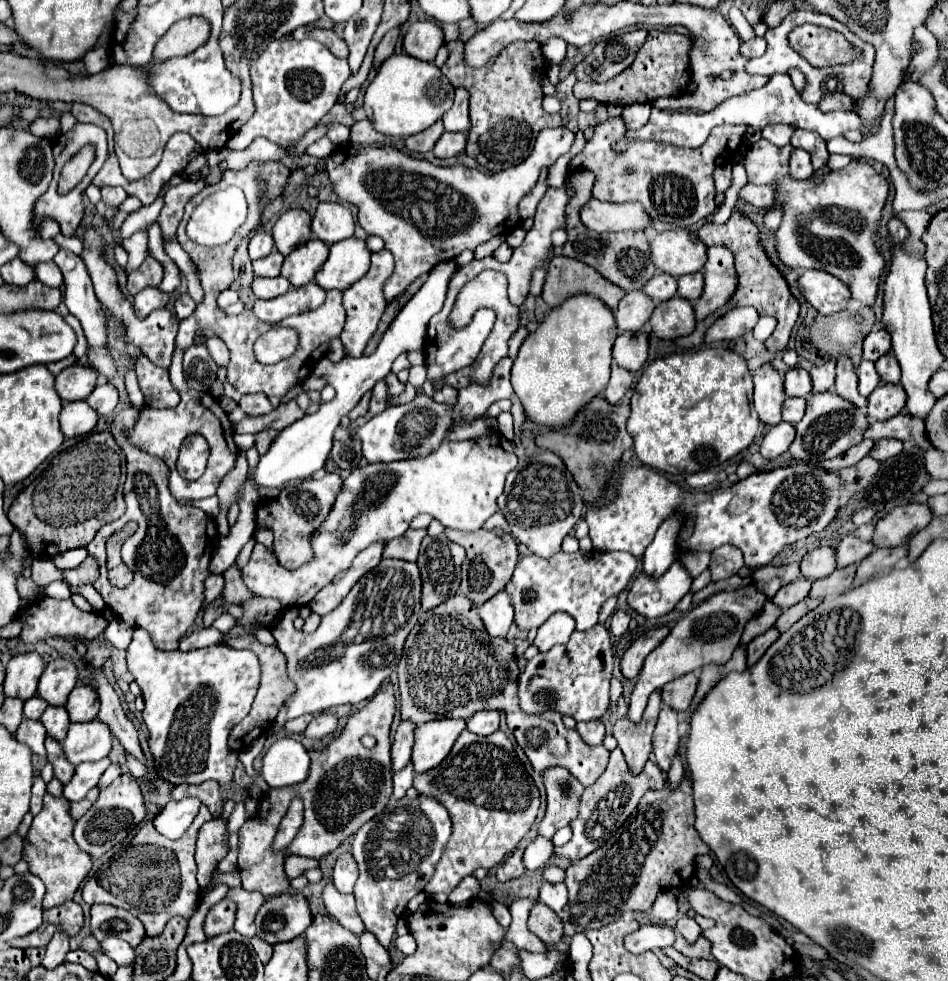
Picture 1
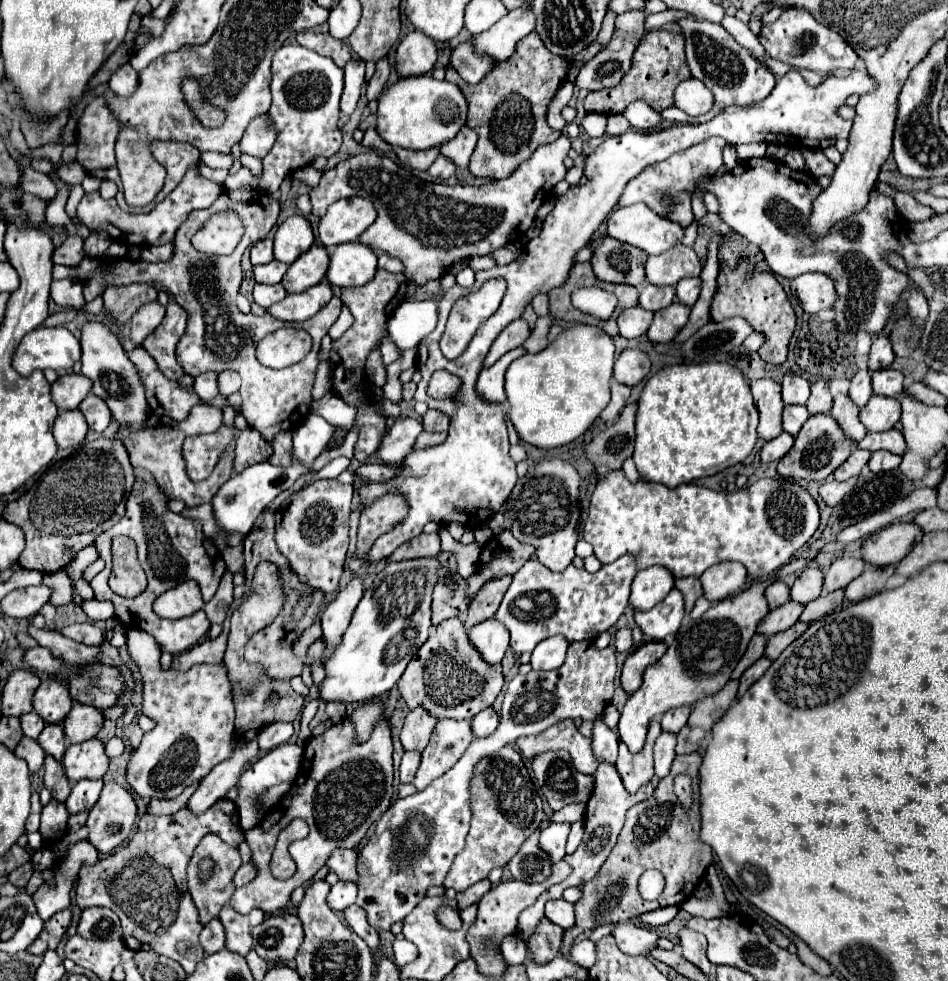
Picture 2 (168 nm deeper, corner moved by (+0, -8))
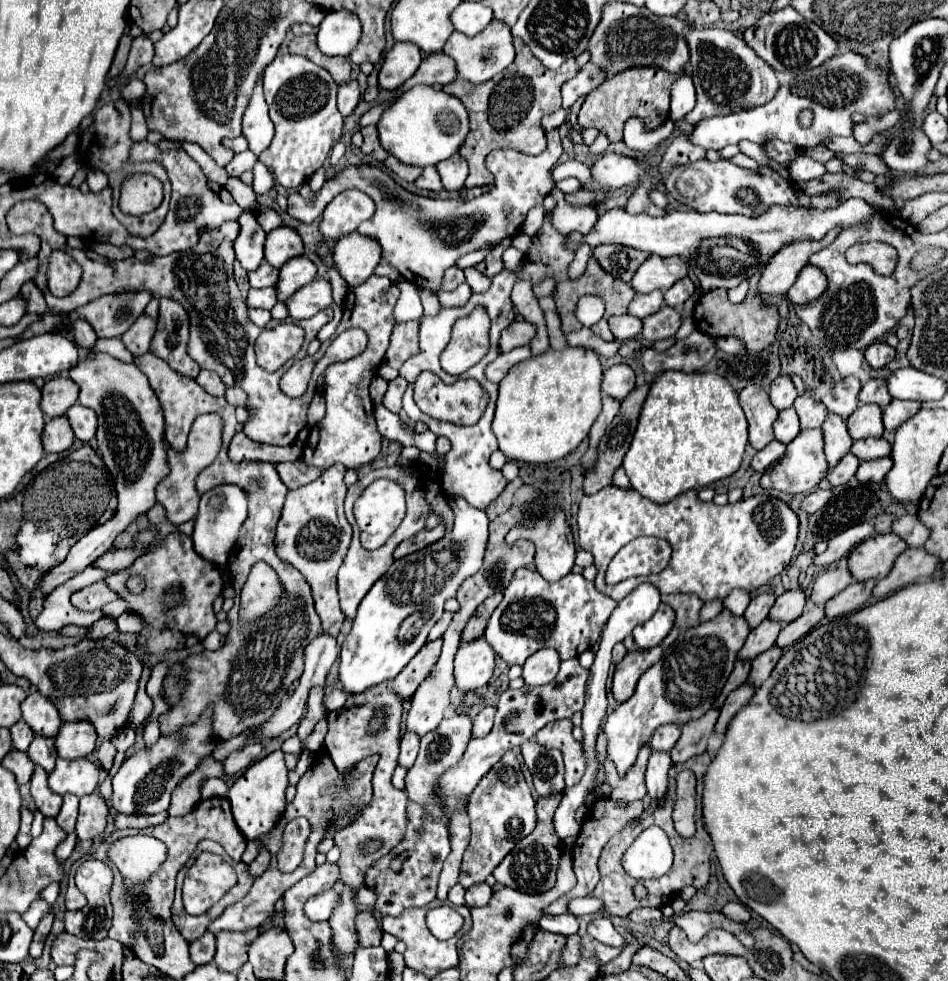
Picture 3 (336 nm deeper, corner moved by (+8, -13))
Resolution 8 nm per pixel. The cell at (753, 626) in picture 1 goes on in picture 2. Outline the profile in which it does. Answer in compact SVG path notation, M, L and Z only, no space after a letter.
M754 634L754 636L752 636L752 640L750 640L750 644L748 644L748 650L744 652L744 656L740 658L740 662L736 664L736 668L734 668L734 672L732 672L732 678L740 678L742 672L744 672L748 666L752 666L752 664L764 654L766 642L768 642L766 636L760 636L760 634Z

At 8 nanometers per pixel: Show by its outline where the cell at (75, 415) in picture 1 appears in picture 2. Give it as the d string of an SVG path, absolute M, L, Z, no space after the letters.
M78 410L60 412L54 422L54 438L58 448L74 448L84 442L88 432L88 424Z

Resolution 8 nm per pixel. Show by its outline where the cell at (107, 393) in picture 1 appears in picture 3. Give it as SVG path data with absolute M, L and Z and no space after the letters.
M80 403L72 405L66 413L76 439L80 439L82 443L88 443L96 435L96 413Z

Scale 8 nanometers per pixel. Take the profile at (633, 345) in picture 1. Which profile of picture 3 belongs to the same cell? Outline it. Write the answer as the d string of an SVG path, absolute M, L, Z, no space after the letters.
M618 363L604 373L602 391L610 397L616 397L618 401L624 401L628 393L634 389L634 379L634 371L626 363Z

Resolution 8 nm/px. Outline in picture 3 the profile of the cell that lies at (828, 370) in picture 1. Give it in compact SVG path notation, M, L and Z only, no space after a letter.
M800 395L794 401L794 409L798 411L798 417L800 417L800 429L816 429L824 423L824 419L828 415L824 405L814 401L808 395Z

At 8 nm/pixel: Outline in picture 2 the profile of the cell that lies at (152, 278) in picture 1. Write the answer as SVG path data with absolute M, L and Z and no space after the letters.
M130 284L120 288L110 288L104 294L104 306L118 324L124 324L132 314L146 302L156 300L156 288L150 284Z

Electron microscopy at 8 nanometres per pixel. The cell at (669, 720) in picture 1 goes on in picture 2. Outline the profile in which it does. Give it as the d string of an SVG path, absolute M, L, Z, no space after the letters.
M662 732L654 744L654 766L656 776L666 776L670 770L670 764L674 760L674 746L676 746L676 734L674 732Z

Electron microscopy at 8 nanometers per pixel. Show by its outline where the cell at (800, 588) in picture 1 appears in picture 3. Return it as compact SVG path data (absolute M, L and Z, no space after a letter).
M764 619L756 629L750 631L744 647L740 649L738 653L738 659L756 659L760 653L764 653L766 649L770 649L780 633L782 625L778 625L776 621L770 621L770 619Z

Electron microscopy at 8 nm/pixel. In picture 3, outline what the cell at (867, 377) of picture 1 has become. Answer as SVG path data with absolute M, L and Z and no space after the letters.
M846 377L840 383L834 385L834 389L822 399L824 407L840 417L850 417L854 409L858 407L858 391L860 391L860 381L856 377Z

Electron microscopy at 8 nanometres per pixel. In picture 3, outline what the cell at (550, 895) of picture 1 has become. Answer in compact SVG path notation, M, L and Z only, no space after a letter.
M566 913L566 915L544 915L540 919L540 929L568 937L568 935L574 935L578 931L578 919L570 913Z

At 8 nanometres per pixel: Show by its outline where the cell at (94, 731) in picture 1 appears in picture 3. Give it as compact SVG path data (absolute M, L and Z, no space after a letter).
M56 759L56 767L48 777L48 785L54 793L66 795L72 793L76 797L84 797L94 793L98 787L98 767L88 759Z

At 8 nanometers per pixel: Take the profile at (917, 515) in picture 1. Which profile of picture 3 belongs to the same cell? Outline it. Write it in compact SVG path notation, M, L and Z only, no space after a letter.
M894 533L874 535L850 551L848 555L850 575L856 581L884 579L890 573L896 557L904 549L906 549L906 543Z

